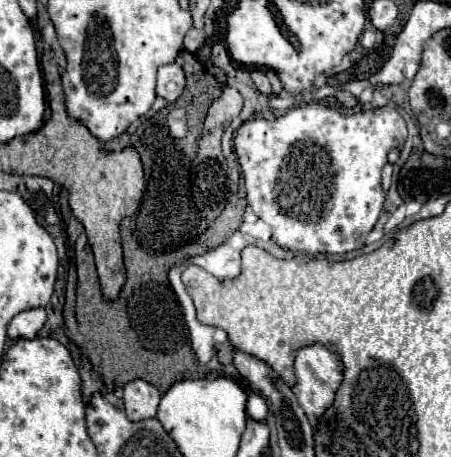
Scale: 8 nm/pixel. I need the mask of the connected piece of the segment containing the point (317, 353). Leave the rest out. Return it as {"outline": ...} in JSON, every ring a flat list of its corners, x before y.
{"outline":[[313,344,313,346,305,346,297,352,297,358,295,358,295,374,297,374,297,384,293,386,293,392,299,400,299,404,305,408,305,414,309,416,309,422,311,426,315,428,317,424,317,418,331,406,333,402,333,396,335,396,335,390,339,388,341,384,341,362,339,358,329,352,323,344]]}

